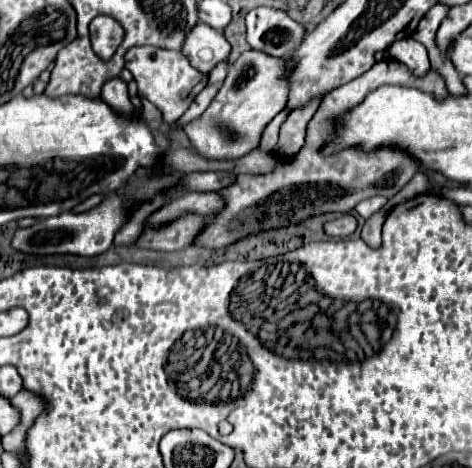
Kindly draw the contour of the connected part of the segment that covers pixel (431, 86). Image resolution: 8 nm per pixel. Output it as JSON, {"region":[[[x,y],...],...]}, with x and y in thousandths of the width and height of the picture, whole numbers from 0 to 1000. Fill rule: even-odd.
{"region":[[[809,128],[797,132],[780,154],[758,162],[754,171],[703,192],[682,214],[674,239],[653,265],[648,308],[644,316],[614,338],[606,350],[589,355],[576,372],[564,376],[534,376],[513,372],[504,376],[500,393],[466,406],[470,423],[479,427],[479,444],[466,453],[466,462],[449,466],[436,483],[436,491],[424,496],[415,509],[415,526],[436,530],[475,530],[479,521],[492,521],[517,504],[547,500],[568,487],[593,487],[606,479],[640,474],[653,462],[686,457],[686,453],[742,453],[758,432],[788,423],[788,419],[818,419],[822,427],[839,419],[852,397],[886,368],[886,346],[873,342],[860,325],[835,321],[835,316],[805,316],[797,325],[771,329],[763,316],[737,316],[729,325],[716,325],[708,333],[682,333],[678,316],[691,303],[691,295],[703,286],[703,252],[712,244],[733,239],[737,231],[763,222],[771,205],[809,179],[856,179],[894,188],[898,197],[915,197],[928,209],[949,205],[949,192],[941,184],[941,171],[924,154],[907,154],[898,167],[877,167],[856,137],[843,128]]]}

